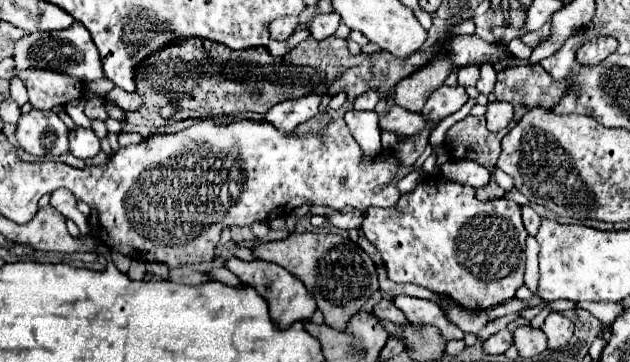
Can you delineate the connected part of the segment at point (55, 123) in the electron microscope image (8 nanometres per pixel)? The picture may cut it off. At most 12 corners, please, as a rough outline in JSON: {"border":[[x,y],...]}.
{"border":[[52,110],[20,114],[16,140],[36,156],[68,152],[68,128]]}

